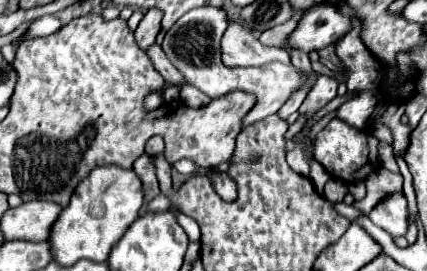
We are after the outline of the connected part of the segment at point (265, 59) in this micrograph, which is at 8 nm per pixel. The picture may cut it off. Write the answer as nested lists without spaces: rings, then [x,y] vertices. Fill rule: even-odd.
[[[227,17],[227,31],[221,39],[221,61],[229,67],[261,67],[271,61],[291,63],[289,53],[277,47],[265,47],[241,23]],[[247,61],[247,63],[243,63]]]

